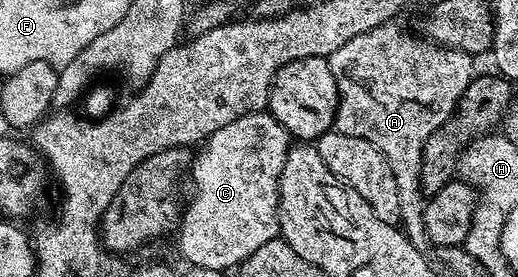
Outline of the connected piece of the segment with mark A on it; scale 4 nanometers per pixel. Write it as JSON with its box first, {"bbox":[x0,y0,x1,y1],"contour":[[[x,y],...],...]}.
{"bbox":[328,21,476,252],"contour":[[[391,21],[368,33],[360,33],[360,37],[344,41],[340,49],[328,56],[332,77],[338,86],[338,110],[333,126],[348,137],[364,137],[364,141],[372,141],[372,145],[380,149],[380,153],[388,161],[388,169],[392,169],[392,177],[396,177],[401,230],[405,231],[416,249],[425,252],[428,247],[424,229],[427,196],[423,195],[420,185],[424,141],[428,141],[428,137],[432,137],[432,133],[436,133],[436,129],[440,129],[440,125],[444,125],[454,114],[458,102],[462,100],[464,89],[468,89],[474,79],[476,59],[473,55],[465,55],[463,51],[453,51],[451,47],[439,47],[425,37],[417,39],[398,25]]]}

